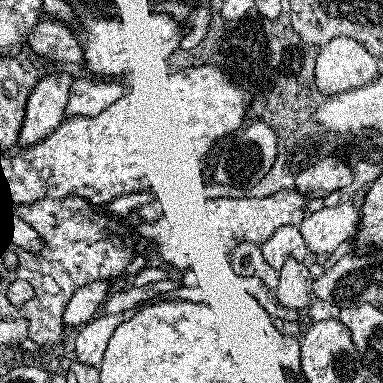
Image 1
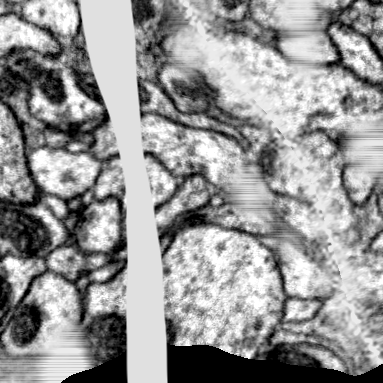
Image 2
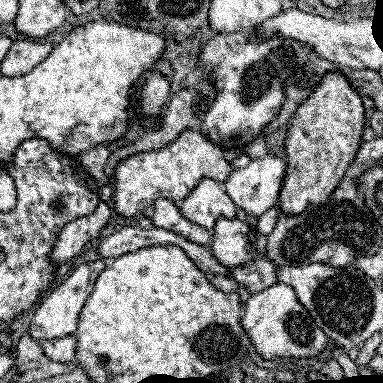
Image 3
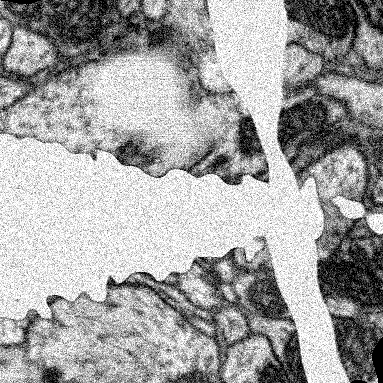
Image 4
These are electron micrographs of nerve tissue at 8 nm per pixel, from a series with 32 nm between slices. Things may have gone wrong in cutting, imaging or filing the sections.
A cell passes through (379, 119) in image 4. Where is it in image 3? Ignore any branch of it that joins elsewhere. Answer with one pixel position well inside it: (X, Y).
(361, 46)

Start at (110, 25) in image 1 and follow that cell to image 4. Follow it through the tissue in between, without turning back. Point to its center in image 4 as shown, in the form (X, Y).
(30, 54)

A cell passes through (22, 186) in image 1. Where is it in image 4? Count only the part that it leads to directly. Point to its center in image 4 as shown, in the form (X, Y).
(65, 130)

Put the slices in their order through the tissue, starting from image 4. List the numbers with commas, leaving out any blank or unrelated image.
4, 3, 2, 1

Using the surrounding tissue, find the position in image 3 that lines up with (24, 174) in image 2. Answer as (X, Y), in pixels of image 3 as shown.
(292, 177)

